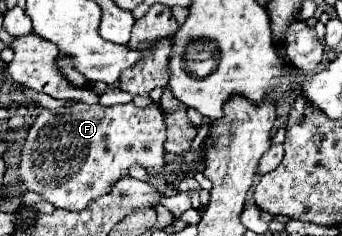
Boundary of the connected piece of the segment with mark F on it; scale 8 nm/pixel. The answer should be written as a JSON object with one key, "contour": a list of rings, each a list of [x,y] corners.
{"contour":[[[73,103],[59,109],[43,109],[37,115],[33,127],[27,133],[21,151],[19,163],[19,177],[27,185],[29,191],[41,195],[45,201],[55,205],[57,209],[67,211],[81,211],[89,205],[89,201],[97,199],[99,195],[109,193],[113,183],[121,177],[129,175],[129,167],[133,163],[143,163],[147,171],[161,171],[165,165],[165,123],[159,107],[151,103],[147,109],[129,105],[87,105],[87,103]]]}

